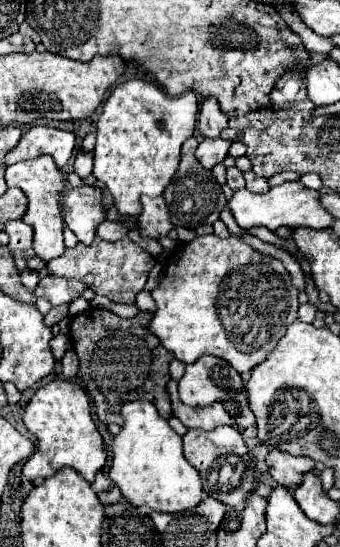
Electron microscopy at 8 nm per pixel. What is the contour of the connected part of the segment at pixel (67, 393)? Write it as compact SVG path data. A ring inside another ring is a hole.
M55 379L39 387L25 405L23 423L37 441L35 453L23 465L23 475L29 481L47 479L57 471L61 471L63 467L71 467L83 479L93 483L95 473L105 465L107 455L103 449L103 439L91 419L89 397L79 383L67 379Z

